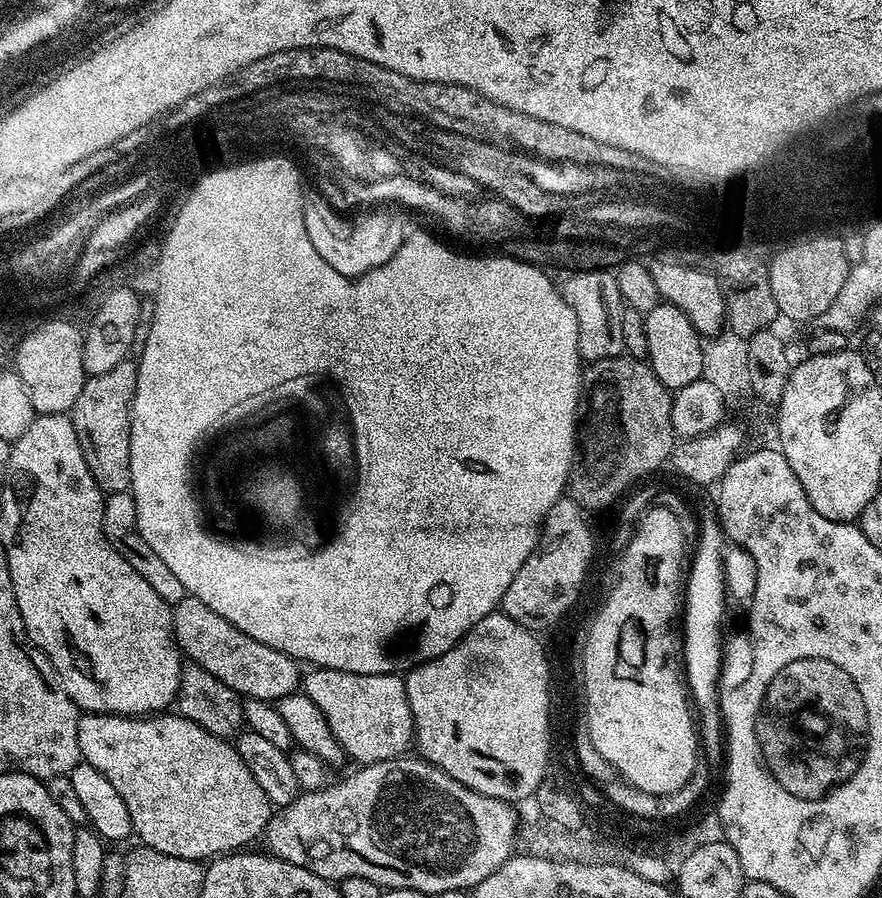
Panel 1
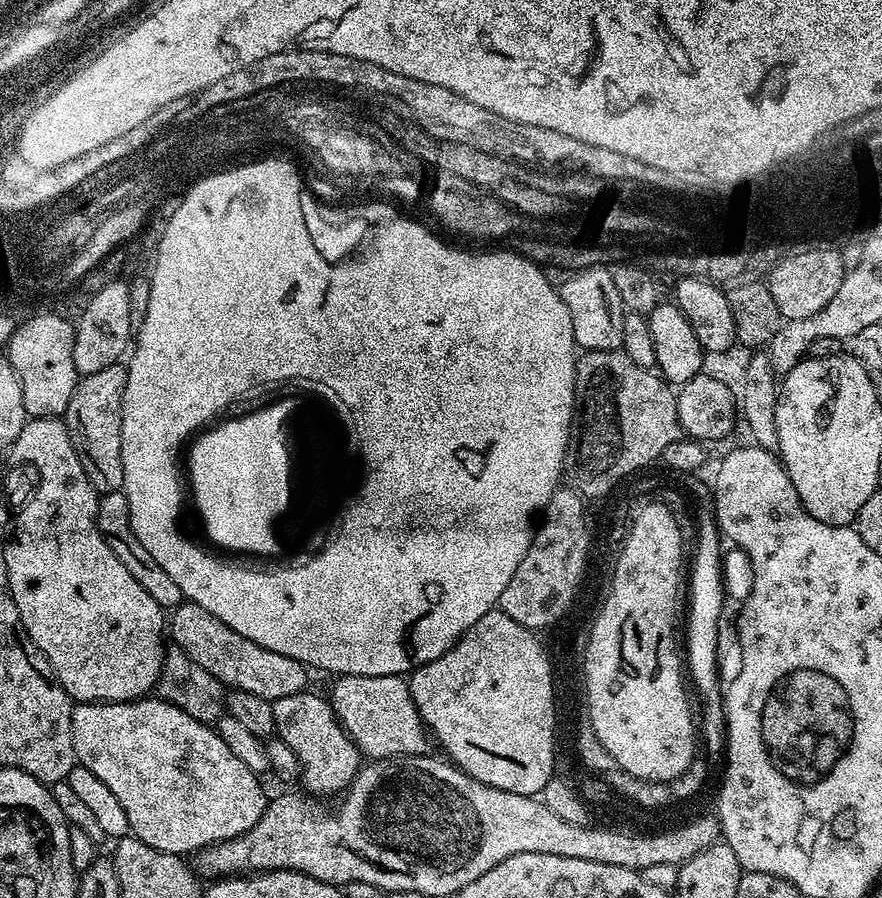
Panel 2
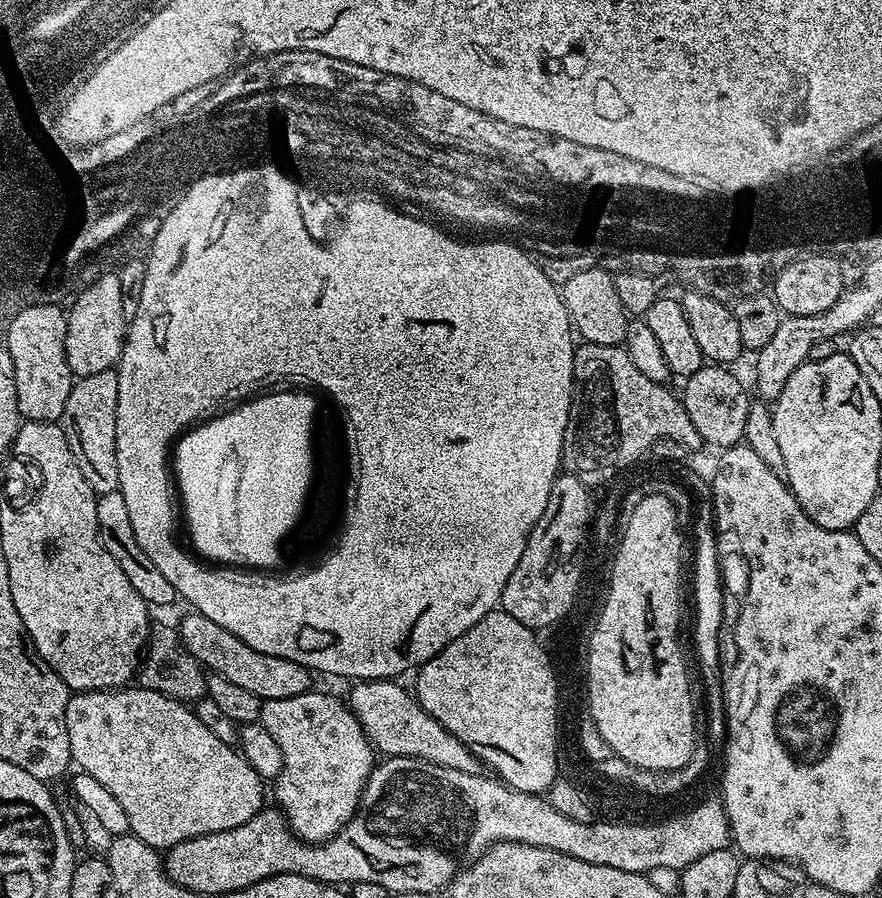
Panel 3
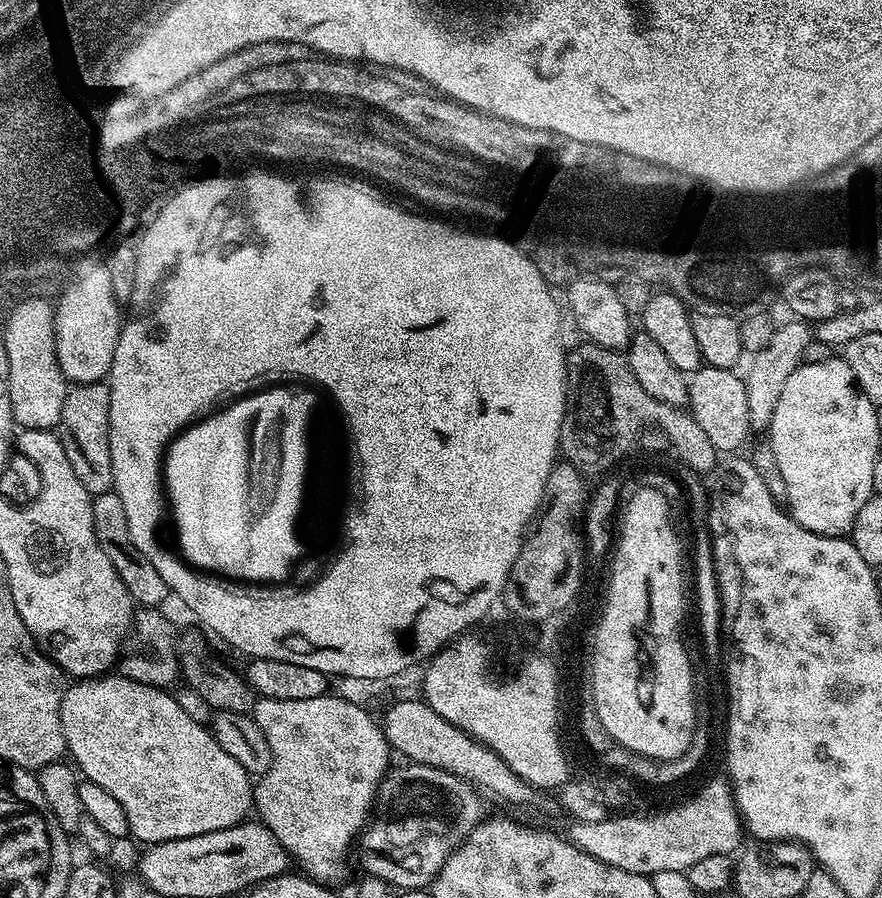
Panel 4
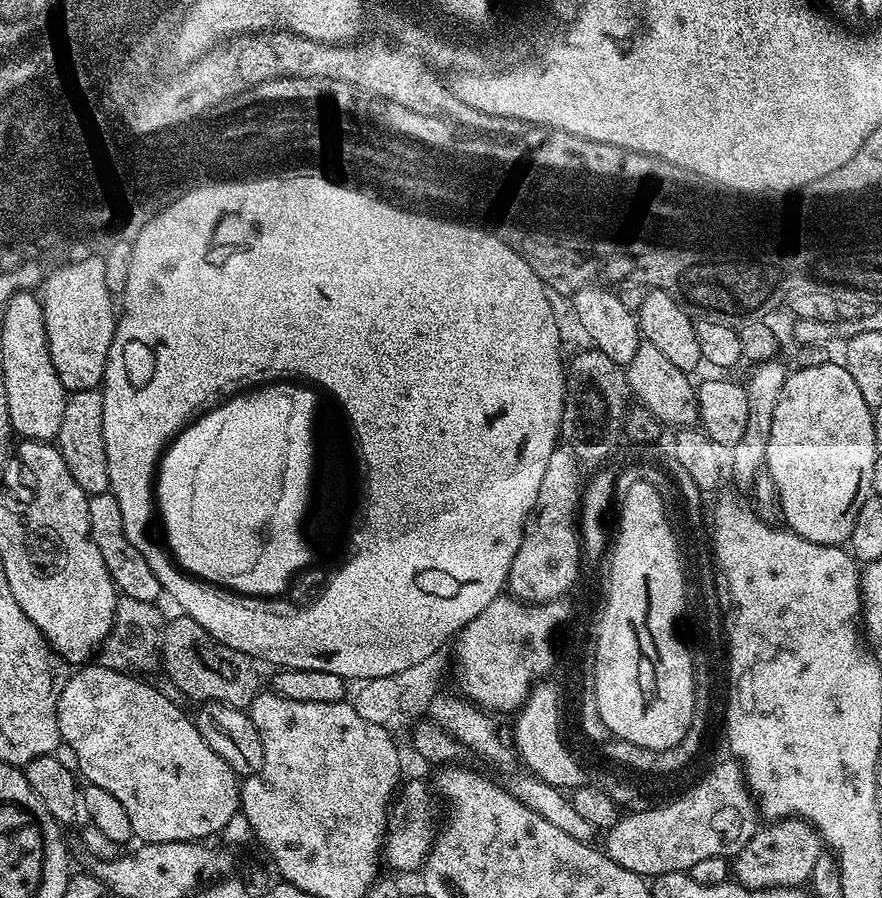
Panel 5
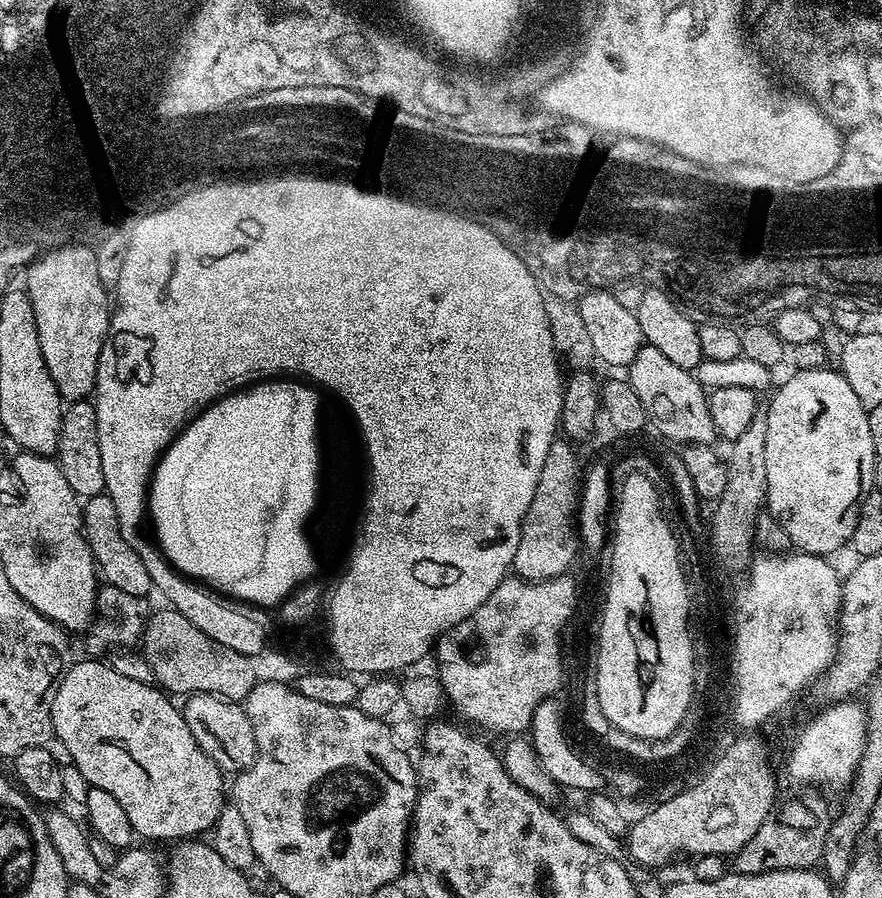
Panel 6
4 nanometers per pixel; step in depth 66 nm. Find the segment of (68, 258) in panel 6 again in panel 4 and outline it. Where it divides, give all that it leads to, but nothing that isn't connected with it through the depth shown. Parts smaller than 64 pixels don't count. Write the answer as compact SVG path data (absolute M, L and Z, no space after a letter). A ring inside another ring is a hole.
M107 267L92 268L68 282L55 301L56 357L69 385L98 384L107 377L114 362L114 346L122 327L121 305L114 298Z

